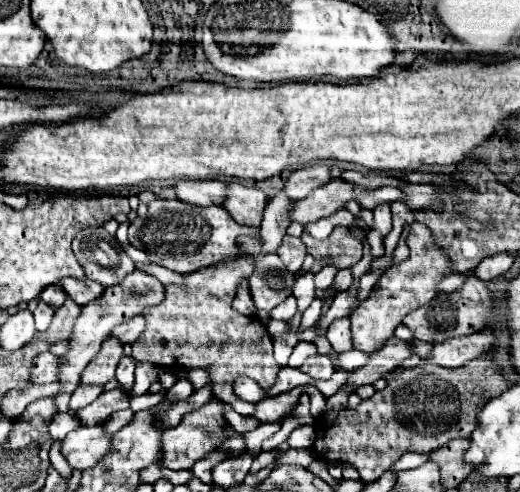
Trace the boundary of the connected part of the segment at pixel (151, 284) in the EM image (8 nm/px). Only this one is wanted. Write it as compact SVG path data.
M132 271L128 277L124 277L118 285L106 289L106 293L98 299L98 301L90 301L86 307L82 307L80 317L74 323L74 329L70 333L70 349L60 357L60 371L58 371L58 381L62 383L60 395L72 395L74 389L80 383L80 373L84 371L86 363L90 359L94 359L94 355L98 355L98 347L102 345L104 339L110 337L110 331L136 317L138 311L142 311L142 307L150 307L152 303L160 303L162 301L162 285L158 279L154 279L148 273L142 271Z

